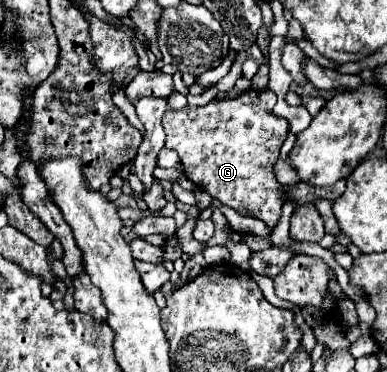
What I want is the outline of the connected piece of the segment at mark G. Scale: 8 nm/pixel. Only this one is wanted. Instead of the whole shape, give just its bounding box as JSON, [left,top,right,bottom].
[163,89,289,231]

